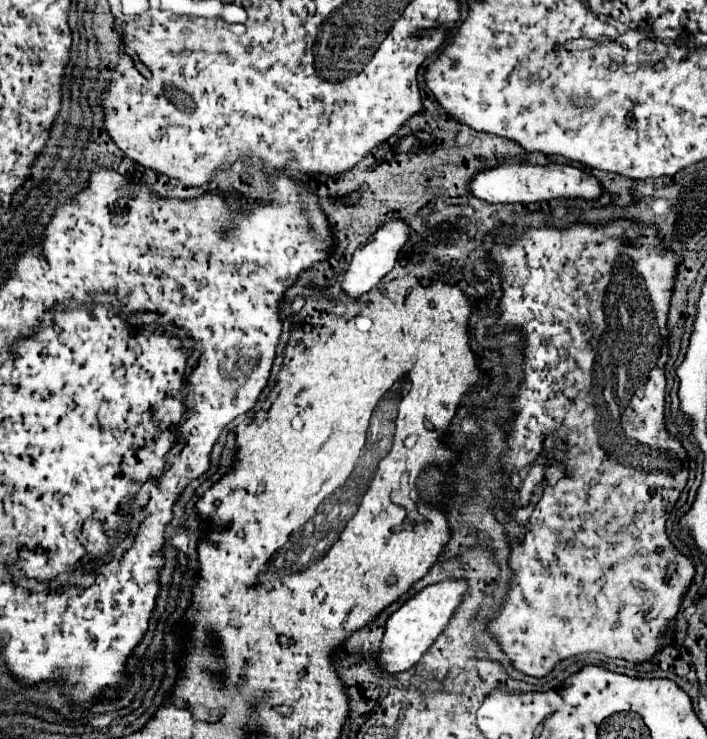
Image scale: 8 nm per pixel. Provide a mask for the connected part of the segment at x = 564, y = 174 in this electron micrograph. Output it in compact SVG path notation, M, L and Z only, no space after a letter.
M500 164L488 170L480 170L468 182L468 190L472 196L490 202L490 204L514 204L514 202L540 202L552 198L584 198L592 200L602 194L600 182L580 172L580 168L564 166L564 164L546 164L546 166L530 166L530 164Z

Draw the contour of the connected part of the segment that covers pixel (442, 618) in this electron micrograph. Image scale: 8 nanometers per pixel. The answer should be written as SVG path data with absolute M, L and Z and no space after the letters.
M444 580L432 586L426 586L424 590L408 598L396 612L392 612L390 618L386 620L386 632L380 644L380 652L374 654L378 668L382 668L388 674L410 670L430 648L436 636L446 628L466 590L468 590L468 584L464 580Z

